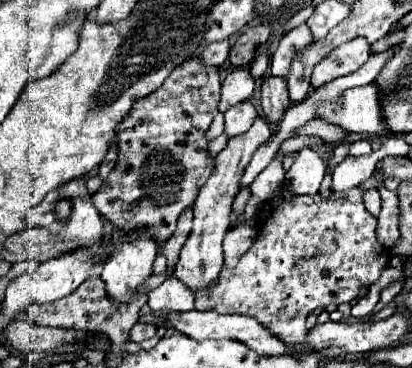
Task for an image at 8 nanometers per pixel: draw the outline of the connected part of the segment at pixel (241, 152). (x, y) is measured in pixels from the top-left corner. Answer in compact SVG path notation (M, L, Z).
M256 116L254 124L250 126L248 132L228 140L226 148L216 156L218 166L216 166L212 178L206 182L206 186L200 188L200 194L198 194L194 206L192 206L194 208L194 226L192 226L192 232L186 240L186 246L180 252L180 260L174 268L174 276L178 280L182 280L194 292L212 284L218 278L218 272L222 268L222 240L224 240L224 236L230 228L228 214L230 214L232 200L238 194L240 176L242 176L246 164L250 162L252 154L256 152L256 148L260 144L264 144L270 138L270 134L272 134L272 130L264 122L264 118Z

